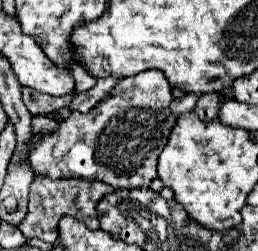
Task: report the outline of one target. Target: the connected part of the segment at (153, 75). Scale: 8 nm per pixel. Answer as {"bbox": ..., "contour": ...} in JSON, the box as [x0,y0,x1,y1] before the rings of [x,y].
{"bbox":[31,70,175,188],"contour":[[[147,70],[133,78],[123,78],[115,84],[105,100],[101,100],[91,112],[71,112],[69,118],[59,122],[55,132],[47,132],[35,148],[31,150],[31,166],[35,176],[47,178],[83,178],[83,180],[101,180],[113,188],[147,188],[157,178],[157,158],[167,144],[167,136],[175,124],[175,116],[169,110],[173,96],[167,78],[161,72]]]}

